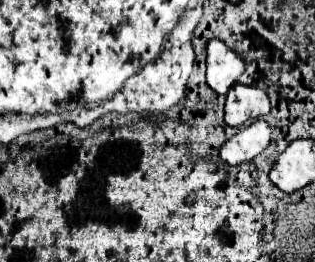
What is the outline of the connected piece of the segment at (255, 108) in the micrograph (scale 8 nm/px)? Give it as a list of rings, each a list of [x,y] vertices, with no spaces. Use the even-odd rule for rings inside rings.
[[[236,83],[230,89],[230,93],[226,95],[226,117],[224,117],[224,121],[230,127],[240,127],[242,123],[264,117],[268,113],[270,113],[270,99],[258,87]]]

